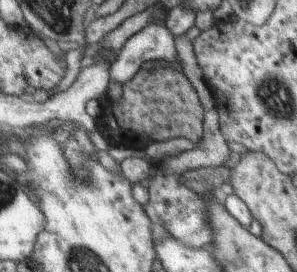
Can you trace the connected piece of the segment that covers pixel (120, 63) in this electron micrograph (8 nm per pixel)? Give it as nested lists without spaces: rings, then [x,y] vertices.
[[[154,21],[124,42],[110,64],[109,76],[111,80],[122,85],[139,70],[143,62],[151,59],[167,60],[175,68],[181,65],[175,50],[174,36],[167,30],[166,25]]]

